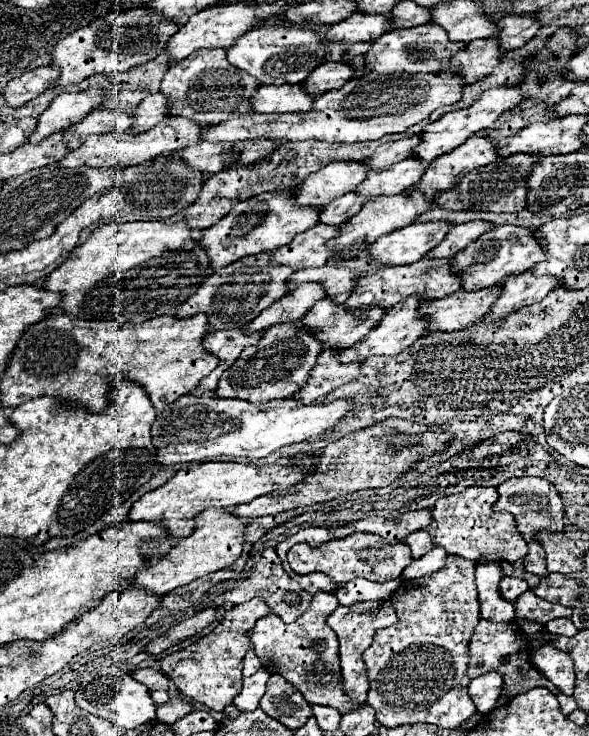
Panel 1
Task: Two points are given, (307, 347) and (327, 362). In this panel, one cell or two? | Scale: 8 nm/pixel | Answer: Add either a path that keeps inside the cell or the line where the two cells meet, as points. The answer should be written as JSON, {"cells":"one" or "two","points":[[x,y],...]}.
{"cells":"two","points":[[293,397],[297,392],[304,389],[307,382],[309,382],[313,368],[317,365],[317,358],[325,347]]}

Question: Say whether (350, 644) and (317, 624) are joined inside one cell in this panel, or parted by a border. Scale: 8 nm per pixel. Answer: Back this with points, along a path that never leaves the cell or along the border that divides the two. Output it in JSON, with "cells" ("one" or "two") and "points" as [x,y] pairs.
{"cells":"two","points":[[340,605],[327,618],[327,624],[335,631],[338,643],[340,644],[339,658],[342,689],[345,691],[346,697],[354,705],[360,705]]}

